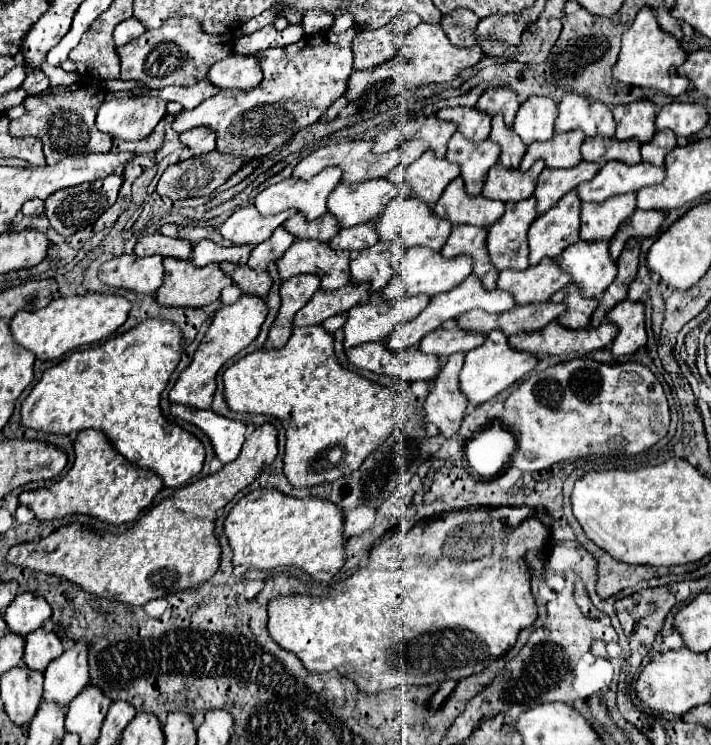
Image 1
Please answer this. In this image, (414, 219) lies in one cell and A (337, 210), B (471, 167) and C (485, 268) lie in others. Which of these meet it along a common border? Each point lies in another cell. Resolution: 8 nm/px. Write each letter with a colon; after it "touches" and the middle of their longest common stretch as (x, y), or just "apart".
A: touches (384, 208)
B: apart
C: touches (446, 240)

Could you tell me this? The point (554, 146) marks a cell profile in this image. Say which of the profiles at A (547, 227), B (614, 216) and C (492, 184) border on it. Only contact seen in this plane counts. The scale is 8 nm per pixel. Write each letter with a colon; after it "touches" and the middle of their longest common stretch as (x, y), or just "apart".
A: apart
B: apart
C: touches (531, 166)

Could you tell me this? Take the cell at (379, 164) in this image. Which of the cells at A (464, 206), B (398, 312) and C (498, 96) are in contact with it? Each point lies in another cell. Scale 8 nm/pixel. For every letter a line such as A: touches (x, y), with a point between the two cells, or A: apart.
A: apart
B: apart
C: apart

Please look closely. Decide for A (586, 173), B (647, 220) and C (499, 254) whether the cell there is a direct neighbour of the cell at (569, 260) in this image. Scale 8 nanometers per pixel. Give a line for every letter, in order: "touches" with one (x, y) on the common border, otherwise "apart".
A: apart
B: touches (609, 253)
C: apart

